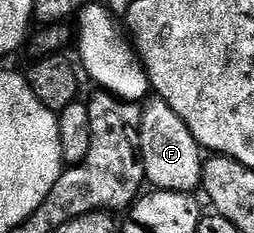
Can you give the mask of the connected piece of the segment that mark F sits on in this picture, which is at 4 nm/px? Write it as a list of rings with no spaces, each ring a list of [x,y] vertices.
[[[157,98],[147,99],[142,108],[142,165],[146,180],[163,192],[194,194],[202,183],[203,163],[203,149],[198,147],[188,126],[184,126],[180,114],[176,114],[168,102]]]

